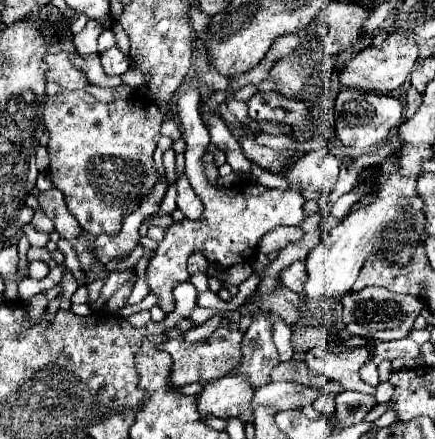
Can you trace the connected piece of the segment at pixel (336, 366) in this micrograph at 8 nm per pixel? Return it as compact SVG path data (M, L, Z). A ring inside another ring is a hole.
M318 349L316 355L312 355L312 351L308 351L308 355L304 357L312 377L326 375L326 377L342 383L344 389L376 393L374 387L362 383L358 377L358 369L364 365L366 359L368 359L368 353L364 349L354 349L348 353L328 353L324 349Z

